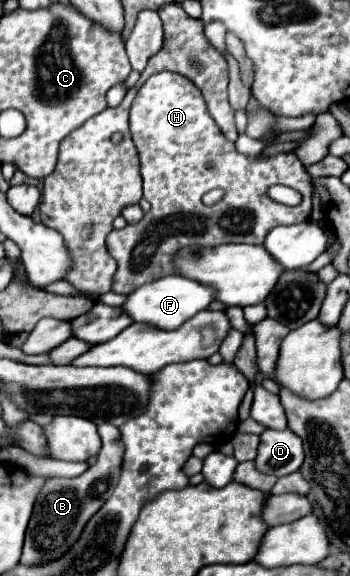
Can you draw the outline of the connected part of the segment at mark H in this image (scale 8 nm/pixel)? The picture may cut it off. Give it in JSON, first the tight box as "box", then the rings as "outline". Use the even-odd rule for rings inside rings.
{"box":[106,73,312,295],"outline":[[[176,73],[152,75],[142,85],[142,89],[136,95],[136,101],[132,103],[130,131],[132,131],[132,141],[136,143],[136,149],[140,153],[144,199],[148,199],[152,207],[140,223],[126,225],[120,231],[112,231],[106,239],[108,253],[118,263],[118,271],[114,275],[114,289],[122,289],[122,295],[128,295],[134,289],[150,281],[156,281],[160,277],[176,275],[174,255],[182,247],[188,245],[216,247],[222,243],[264,243],[268,231],[278,225],[294,225],[294,223],[310,221],[312,179],[308,177],[308,173],[304,173],[304,165],[298,161],[298,157],[294,153],[280,153],[266,161],[258,161],[256,157],[246,157],[238,153],[234,143],[220,133],[218,125],[214,123],[212,115],[206,109],[206,101],[202,93],[186,77],[180,77]],[[208,163],[214,163],[214,167],[208,169]],[[272,183],[282,183],[302,193],[302,203],[296,207],[274,203],[266,195]],[[210,189],[226,191],[226,197],[214,207],[206,207],[202,203],[202,195],[208,193]]]}

